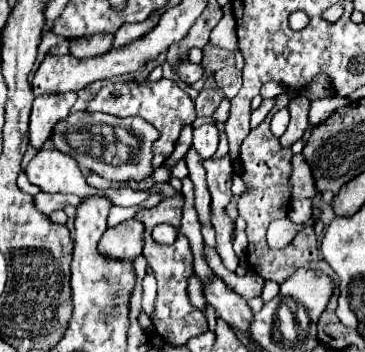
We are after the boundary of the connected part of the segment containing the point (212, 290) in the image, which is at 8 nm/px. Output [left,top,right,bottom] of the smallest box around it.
[204,279,252,333]

